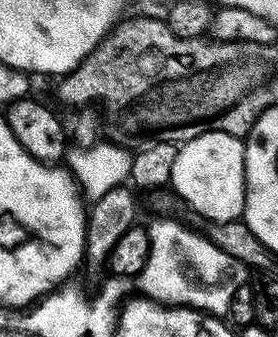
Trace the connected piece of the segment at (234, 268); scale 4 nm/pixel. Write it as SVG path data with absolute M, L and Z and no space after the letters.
M156 216L151 220L153 222L146 226L151 246L148 263L138 275L139 293L161 304L188 306L213 316L227 315L235 290L245 285L249 277L249 267L222 252L222 248L218 248L218 244L214 244L207 233L200 231L199 234L176 222L180 220L175 217Z

